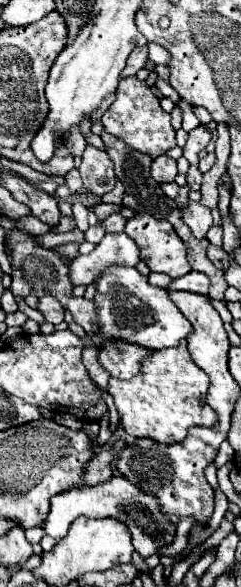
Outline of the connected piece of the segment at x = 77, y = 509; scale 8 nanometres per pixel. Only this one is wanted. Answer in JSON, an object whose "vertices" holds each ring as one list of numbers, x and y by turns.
{"vertices":[[113,476,107,482,95,484,95,486,79,486,71,488,67,492,61,492,51,498,51,508,47,514,47,520,43,522,43,530,55,538,61,540,67,536,69,526,73,524,75,518,87,516,87,518,115,518,123,522,133,538,133,548,139,552,143,558,149,558,151,554,157,552,157,548,169,546,175,540,175,526,167,520,165,514,161,514,157,496,149,496,141,492,135,484,129,484,123,476]]}

